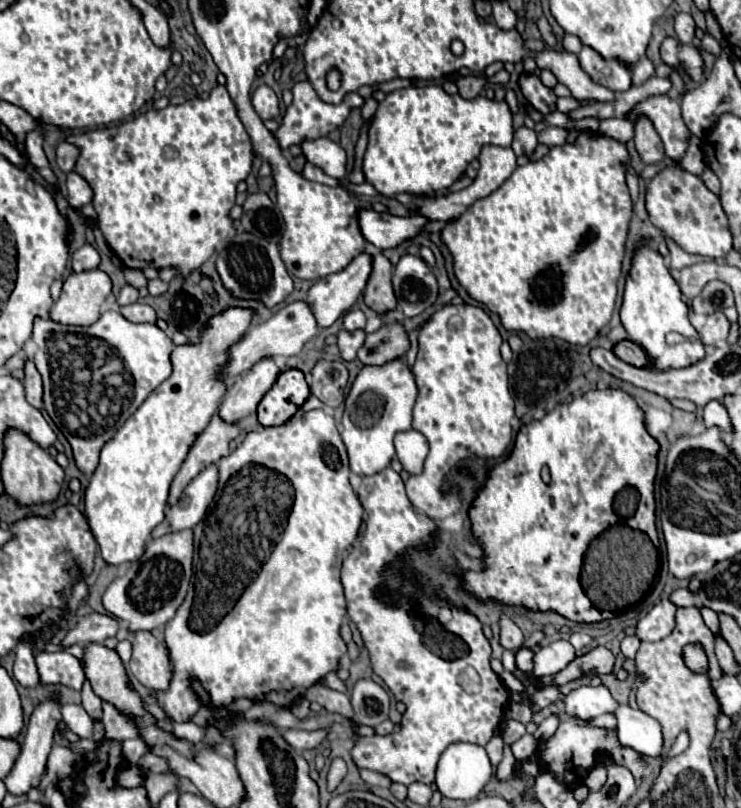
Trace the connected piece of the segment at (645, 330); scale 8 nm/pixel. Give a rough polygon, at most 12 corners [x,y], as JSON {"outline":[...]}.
{"outline":[[634,255],[620,307],[650,369],[706,355],[662,255]]}

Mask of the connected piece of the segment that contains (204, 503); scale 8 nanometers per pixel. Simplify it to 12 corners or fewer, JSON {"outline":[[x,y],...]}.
{"outline":[[210,465],[188,483],[184,495],[152,531],[192,529],[206,515],[217,489]]}

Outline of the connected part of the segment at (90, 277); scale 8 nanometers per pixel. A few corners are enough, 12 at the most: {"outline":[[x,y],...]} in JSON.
{"outline":[[100,271],[72,273],[50,317],[92,325],[112,293]]}

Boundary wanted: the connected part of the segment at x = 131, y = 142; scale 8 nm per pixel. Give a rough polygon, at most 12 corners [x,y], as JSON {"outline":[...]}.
{"outline":[[222,85],[68,135],[126,267],[234,236],[254,149]]}

